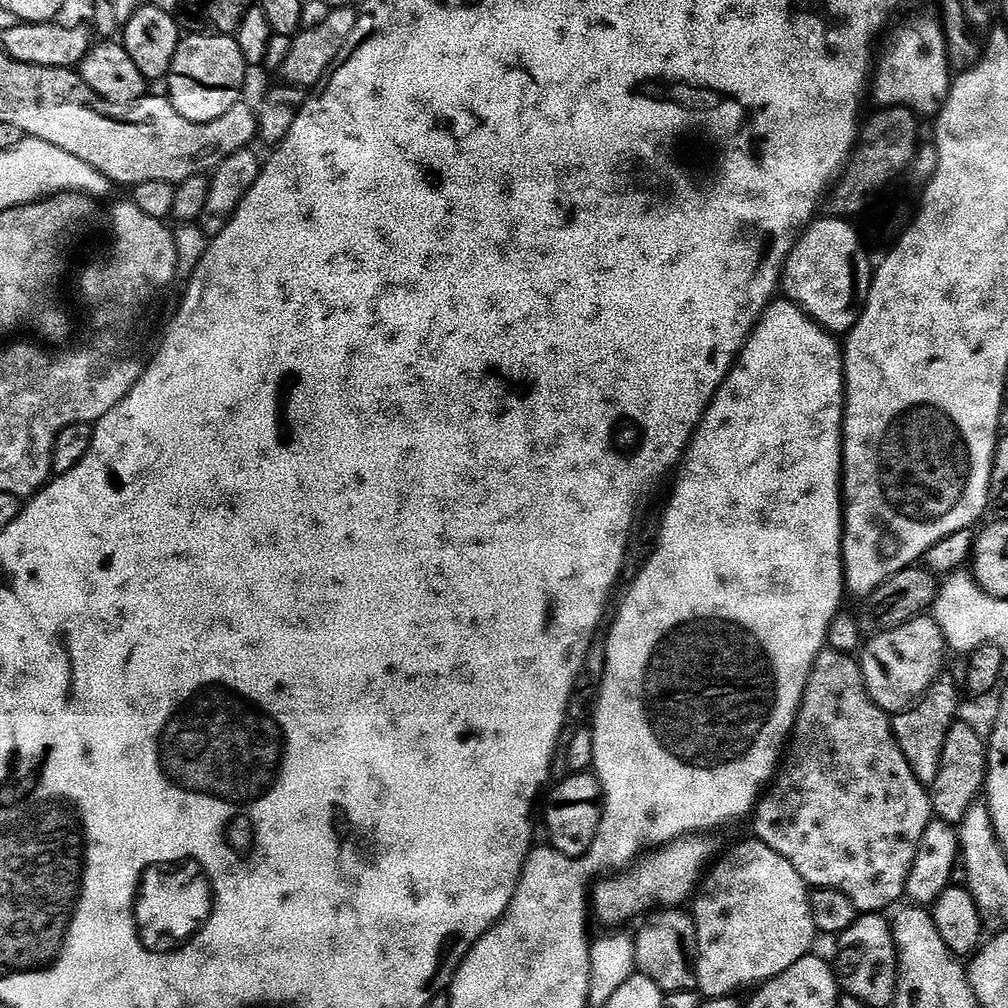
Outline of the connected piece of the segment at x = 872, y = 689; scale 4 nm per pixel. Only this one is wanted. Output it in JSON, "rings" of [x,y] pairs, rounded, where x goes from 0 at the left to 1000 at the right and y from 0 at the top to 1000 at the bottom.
{"rings":[[[914,609],[908,615],[901,615],[889,623],[883,623],[868,628],[865,635],[857,643],[857,648],[852,648],[853,668],[857,671],[857,686],[872,702],[876,702],[882,708],[888,708],[913,693],[921,682],[934,670],[933,658],[937,655],[938,640],[933,623],[929,620],[928,614]]]}

